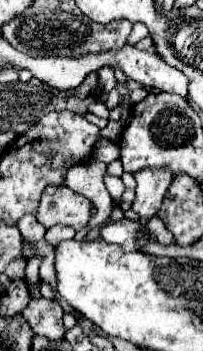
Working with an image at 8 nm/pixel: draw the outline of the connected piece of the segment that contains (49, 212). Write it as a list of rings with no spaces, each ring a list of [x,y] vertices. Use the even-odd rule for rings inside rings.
[[[48,185],[38,207],[38,221],[48,229],[54,225],[70,225],[76,231],[88,225],[92,217],[92,201],[74,193],[64,185]]]

